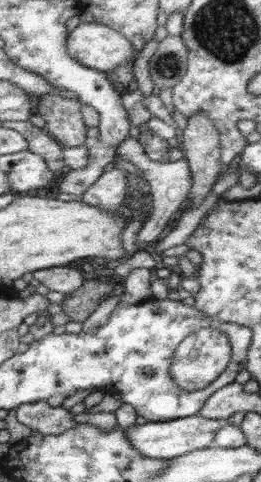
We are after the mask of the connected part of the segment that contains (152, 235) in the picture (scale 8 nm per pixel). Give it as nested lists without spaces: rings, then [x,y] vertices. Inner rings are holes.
[[[129,136],[118,144],[116,153],[119,154],[120,158],[131,162],[136,168],[139,168],[138,172],[142,172],[143,179],[150,187],[149,194],[152,197],[152,211],[148,214],[146,221],[142,222],[142,226],[137,232],[135,243],[155,244],[165,233],[164,229],[167,223],[181,212],[184,202],[186,202],[192,181],[188,162],[183,157],[174,162],[156,162],[150,160],[142,150],[142,146],[136,144],[136,140]]]

